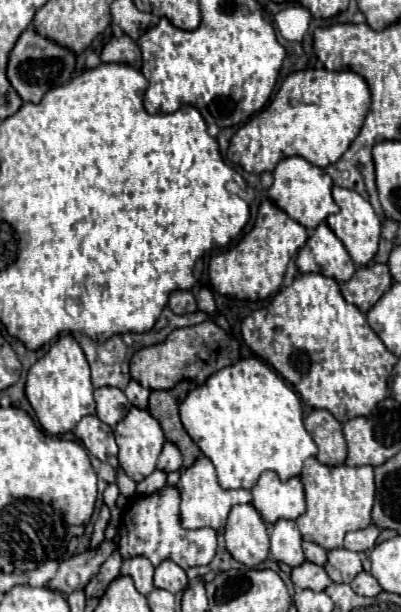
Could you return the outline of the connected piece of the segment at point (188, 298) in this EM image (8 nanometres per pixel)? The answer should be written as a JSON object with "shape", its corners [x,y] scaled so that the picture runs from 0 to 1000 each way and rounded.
{"shape":[[[459,474],[429,477],[429,484],[419,490],[419,503],[429,510],[439,510],[439,513],[484,513],[484,510],[494,510],[484,480],[479,477],[459,477]]]}

